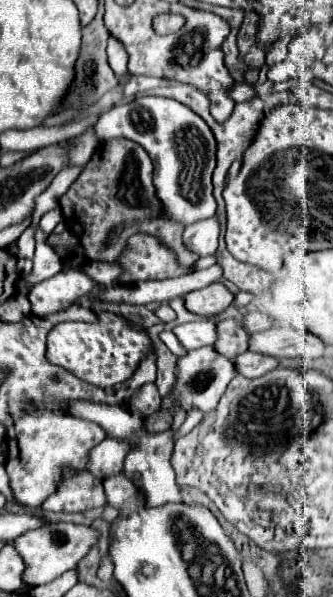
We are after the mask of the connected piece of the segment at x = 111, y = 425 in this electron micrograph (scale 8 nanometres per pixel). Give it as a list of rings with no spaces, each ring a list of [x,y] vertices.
[[[79,399],[79,401],[69,401],[67,413],[71,413],[71,417],[83,417],[87,421],[93,421],[93,423],[101,425],[103,429],[107,429],[109,437],[127,441],[131,445],[131,449],[127,451],[125,463],[123,463],[123,473],[137,485],[139,491],[143,491],[147,495],[147,503],[151,507],[163,505],[167,501],[181,501],[179,485],[175,483],[175,471],[171,469],[171,453],[173,453],[175,441],[183,433],[189,433],[201,421],[203,413],[193,411],[193,413],[189,413],[189,417],[185,419],[185,423],[179,429],[175,429],[175,431],[161,431],[161,433],[147,431],[143,421],[139,421],[139,417],[131,415],[127,409],[123,409],[119,405],[103,405],[103,403]]]

